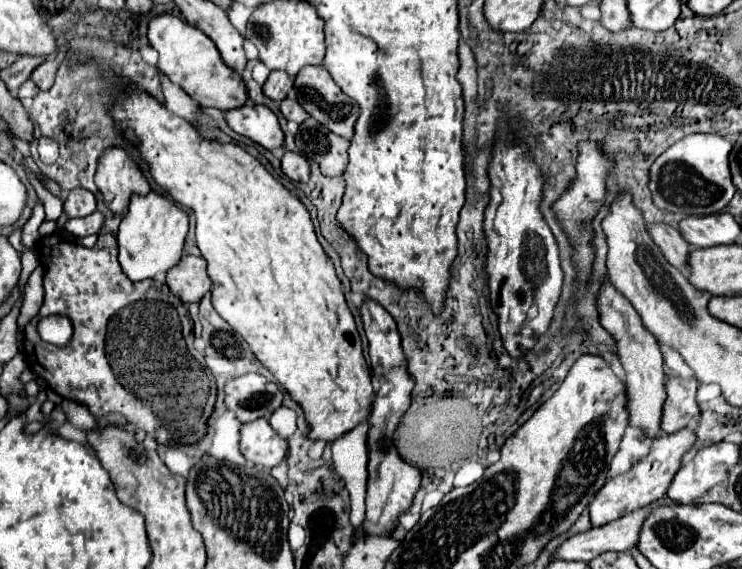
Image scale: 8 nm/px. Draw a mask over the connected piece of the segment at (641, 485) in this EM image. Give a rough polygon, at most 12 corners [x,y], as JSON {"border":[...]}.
{"border":[[695,430],[661,434],[627,474],[589,504],[603,526],[657,502],[695,444]]}

